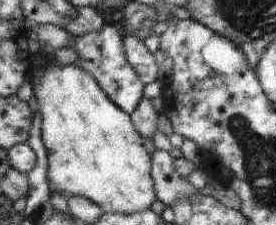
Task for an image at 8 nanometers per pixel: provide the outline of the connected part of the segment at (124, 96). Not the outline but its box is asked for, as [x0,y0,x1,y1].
[67,24,144,115]

